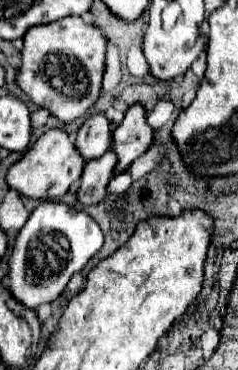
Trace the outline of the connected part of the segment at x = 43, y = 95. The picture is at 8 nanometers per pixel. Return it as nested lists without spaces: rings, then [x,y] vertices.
[[[69,16],[29,28],[23,42],[17,86],[35,106],[47,108],[57,120],[73,122],[81,118],[97,102],[101,90],[105,70],[105,36],[101,30],[83,22],[81,16]]]

